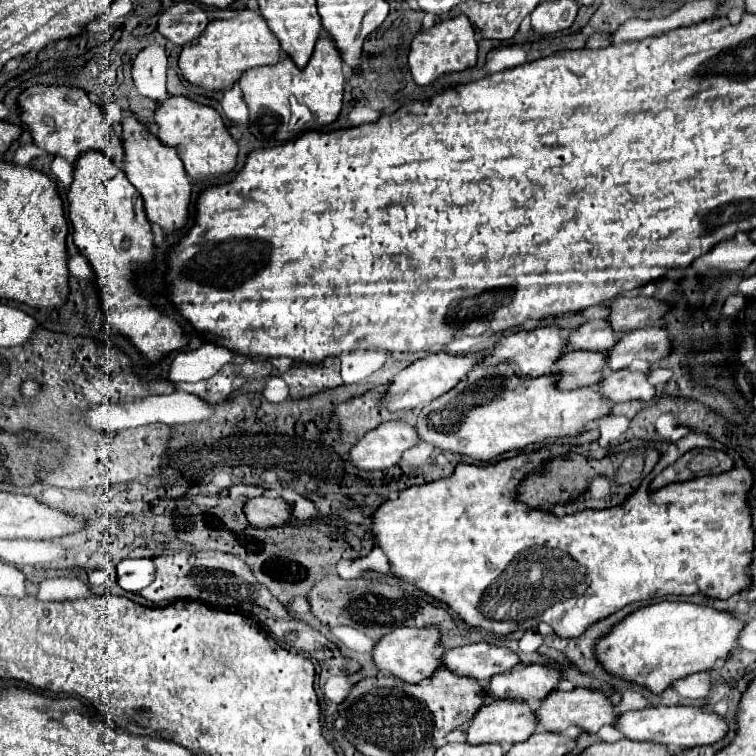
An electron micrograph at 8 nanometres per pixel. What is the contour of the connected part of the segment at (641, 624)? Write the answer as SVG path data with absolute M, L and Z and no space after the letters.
M658 602L630 612L618 624L614 624L608 634L600 636L594 644L594 656L598 664L616 678L628 680L632 684L644 686L654 694L664 692L674 680L686 678L688 674L708 670L716 664L718 658L726 658L732 650L738 648L738 634L744 624L728 612L714 610L710 606L698 606L692 602Z

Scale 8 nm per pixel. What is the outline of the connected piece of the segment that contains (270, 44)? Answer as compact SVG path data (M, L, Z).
M238 8L230 20L212 20L194 44L182 46L178 66L182 76L206 90L224 90L234 84L240 74L254 66L276 64L280 60L280 42L274 38L266 20L252 8Z

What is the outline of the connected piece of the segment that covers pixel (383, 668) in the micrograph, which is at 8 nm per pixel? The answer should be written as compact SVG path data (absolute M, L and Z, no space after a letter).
M396 628L376 642L372 650L374 664L384 674L416 684L422 678L428 678L428 674L432 674L440 666L438 638L440 634L436 628Z

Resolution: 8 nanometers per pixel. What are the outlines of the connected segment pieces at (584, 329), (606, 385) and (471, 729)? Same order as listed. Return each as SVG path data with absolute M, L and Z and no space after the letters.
M592 320L576 330L570 332L568 336L568 346L574 350L610 350L610 346L620 338L620 334L612 332L612 328L606 324L606 320Z
M618 370L602 378L600 394L608 402L628 402L628 400L652 400L654 398L654 386L648 384L648 378L644 372L630 372L630 370Z
M492 700L474 714L464 734L468 744L512 746L524 742L534 728L534 714L524 702Z

